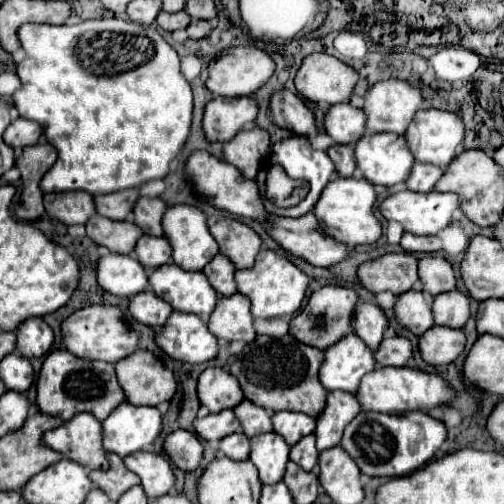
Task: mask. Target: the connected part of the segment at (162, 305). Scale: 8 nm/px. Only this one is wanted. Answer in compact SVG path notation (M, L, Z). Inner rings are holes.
M145 289L143 293L129 297L129 313L135 321L139 321L143 325L161 327L173 313L173 309L171 309L171 305L161 301L151 289Z

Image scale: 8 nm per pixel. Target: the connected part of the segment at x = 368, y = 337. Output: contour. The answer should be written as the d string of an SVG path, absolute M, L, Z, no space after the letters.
M359 303L359 305L355 305L353 329L355 329L355 335L359 339L363 339L367 347L371 347L375 351L383 339L385 329L387 329L387 319L377 305Z

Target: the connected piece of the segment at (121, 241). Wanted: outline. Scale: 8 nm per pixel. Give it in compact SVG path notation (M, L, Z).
M93 215L87 223L87 237L97 245L105 245L113 253L129 255L135 247L135 241L143 235L143 231L131 221L113 221L101 215Z

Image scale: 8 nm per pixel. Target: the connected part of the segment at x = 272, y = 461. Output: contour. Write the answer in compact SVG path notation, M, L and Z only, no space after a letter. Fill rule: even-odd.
M263 433L251 439L249 461L257 467L261 483L279 483L285 473L285 465L289 461L289 445L277 433Z

